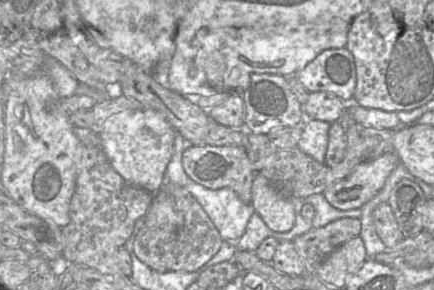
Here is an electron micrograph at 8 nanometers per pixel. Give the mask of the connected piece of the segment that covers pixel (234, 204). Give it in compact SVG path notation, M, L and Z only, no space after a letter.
M177 134L175 138L173 156L167 166L165 174L165 184L172 182L185 188L201 205L224 240L217 254L213 256L212 259L203 268L201 268L205 269L215 264L234 260L234 257L238 252L235 242L245 233L247 224L255 211L251 204L244 203L237 193L232 189L209 189L193 181L186 174L182 165L182 154L188 146L189 143L181 135Z

